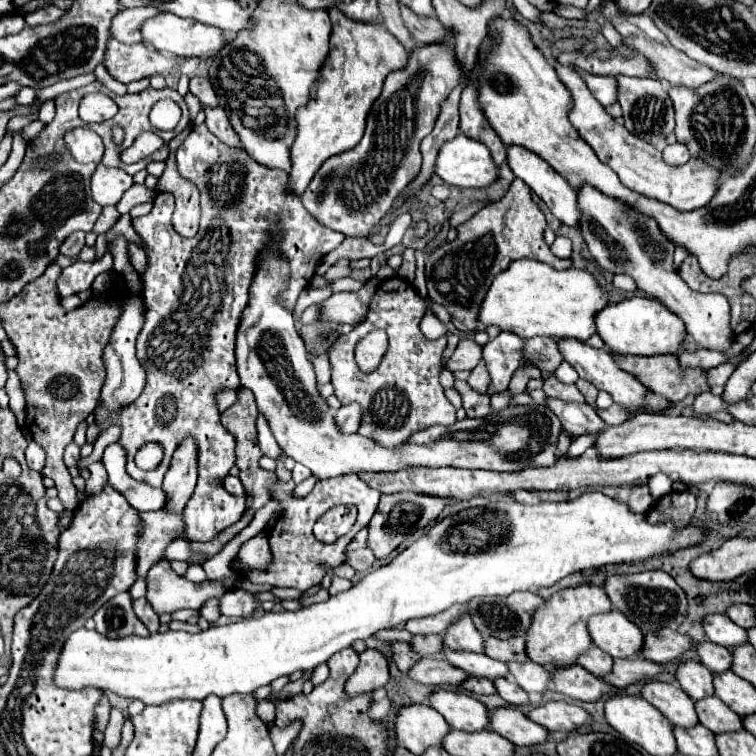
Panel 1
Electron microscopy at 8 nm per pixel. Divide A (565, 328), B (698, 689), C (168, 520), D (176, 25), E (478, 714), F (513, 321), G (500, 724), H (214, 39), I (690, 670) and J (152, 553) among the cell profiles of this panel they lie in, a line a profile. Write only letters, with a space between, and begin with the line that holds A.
A F
B I
C J
D H
E
G

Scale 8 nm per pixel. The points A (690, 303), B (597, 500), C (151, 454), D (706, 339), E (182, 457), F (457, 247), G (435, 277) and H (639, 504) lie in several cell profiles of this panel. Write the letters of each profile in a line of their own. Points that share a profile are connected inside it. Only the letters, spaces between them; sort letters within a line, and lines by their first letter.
A D
B
C
E
F G
H

